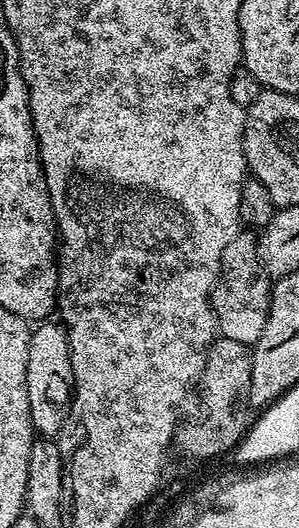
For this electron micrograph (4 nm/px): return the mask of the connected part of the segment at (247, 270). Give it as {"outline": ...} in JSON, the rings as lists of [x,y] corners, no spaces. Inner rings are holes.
{"outline":[[[251,230],[240,231],[235,240],[225,246],[225,254],[221,254],[219,279],[211,292],[211,309],[215,312],[217,332],[222,339],[254,346],[257,338],[261,338],[261,330],[265,330],[267,311],[271,305],[268,299],[269,284],[266,282],[259,262],[256,233]]]}

